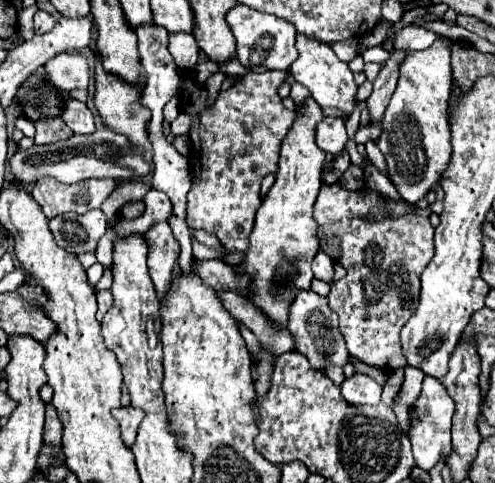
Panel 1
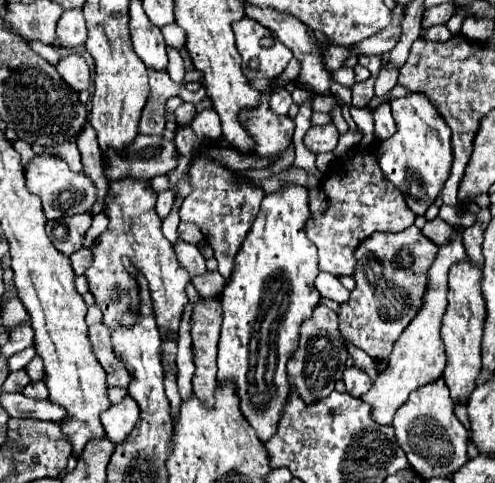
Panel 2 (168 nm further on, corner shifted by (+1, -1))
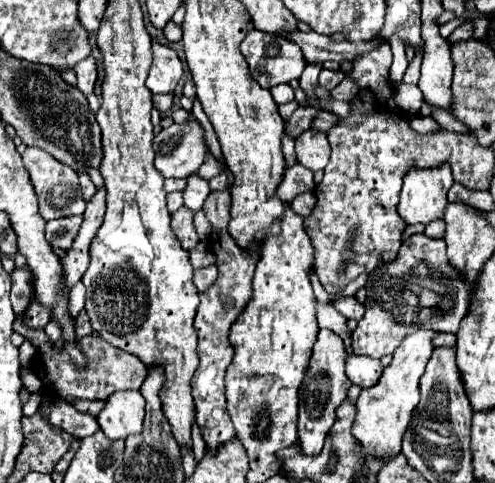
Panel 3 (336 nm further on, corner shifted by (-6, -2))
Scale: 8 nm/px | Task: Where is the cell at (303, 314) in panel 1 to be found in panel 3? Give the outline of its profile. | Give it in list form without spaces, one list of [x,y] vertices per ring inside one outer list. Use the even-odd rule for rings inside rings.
[[[327,328],[319,330],[313,356],[309,360],[309,366],[305,370],[305,378],[299,390],[299,440],[301,440],[303,454],[319,454],[319,450],[323,448],[325,436],[335,422],[335,410],[347,398],[347,390],[351,382],[345,374],[345,360],[347,360],[347,352],[345,352],[345,344],[341,336]]]

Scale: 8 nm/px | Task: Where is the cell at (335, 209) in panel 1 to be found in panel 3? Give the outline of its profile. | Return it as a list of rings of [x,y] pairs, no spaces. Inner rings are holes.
[[[425,234],[409,236],[395,260],[377,266],[365,286],[373,292],[365,300],[365,316],[359,320],[357,330],[351,334],[353,352],[369,358],[381,358],[393,354],[409,330],[431,328],[441,332],[457,332],[461,318],[469,310],[469,290],[463,278],[451,270],[445,240],[427,238]]]

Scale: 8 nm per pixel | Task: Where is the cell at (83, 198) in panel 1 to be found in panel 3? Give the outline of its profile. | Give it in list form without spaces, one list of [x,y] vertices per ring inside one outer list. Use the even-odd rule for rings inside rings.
[[[27,148],[23,152],[23,164],[31,174],[31,182],[35,186],[35,192],[39,196],[39,210],[45,220],[55,220],[61,216],[73,216],[73,214],[83,214],[85,210],[85,198],[75,194],[75,170],[63,166],[51,154],[39,150],[39,148]]]

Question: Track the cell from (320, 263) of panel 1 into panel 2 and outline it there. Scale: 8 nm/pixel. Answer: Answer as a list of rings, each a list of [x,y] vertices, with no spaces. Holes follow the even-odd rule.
[[[318,273],[318,277],[316,277],[316,289],[320,291],[320,297],[332,299],[338,305],[348,303],[348,299],[350,299],[350,291],[340,283],[338,277],[332,277],[330,273]]]

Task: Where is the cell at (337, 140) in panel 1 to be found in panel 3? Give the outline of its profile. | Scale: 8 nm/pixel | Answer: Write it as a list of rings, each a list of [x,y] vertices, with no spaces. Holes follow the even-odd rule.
[[[315,128],[305,130],[295,140],[295,154],[297,154],[297,162],[303,164],[305,168],[313,172],[323,170],[331,156],[331,144],[327,142],[327,134]]]

